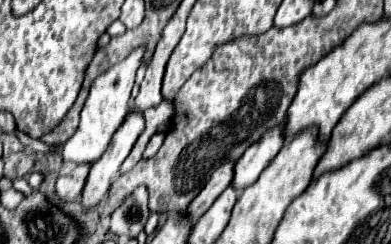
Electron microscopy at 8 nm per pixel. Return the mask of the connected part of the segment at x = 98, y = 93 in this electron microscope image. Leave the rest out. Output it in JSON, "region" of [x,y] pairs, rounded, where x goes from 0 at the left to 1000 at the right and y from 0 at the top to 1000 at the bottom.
{"region":[[[353,193],[332,234],[297,258],[292,275],[281,275],[271,299],[261,299],[235,340],[230,389],[225,389],[215,447],[210,447],[210,471],[205,471],[205,512],[199,512],[194,545],[159,594],[153,635],[164,660],[230,668],[235,676],[261,643],[261,627],[281,594],[292,537],[302,537],[302,520],[312,512],[312,488],[322,488],[322,471],[332,463],[332,373],[343,357],[348,283],[358,275],[358,234],[366,234],[368,209],[371,193]]]}

